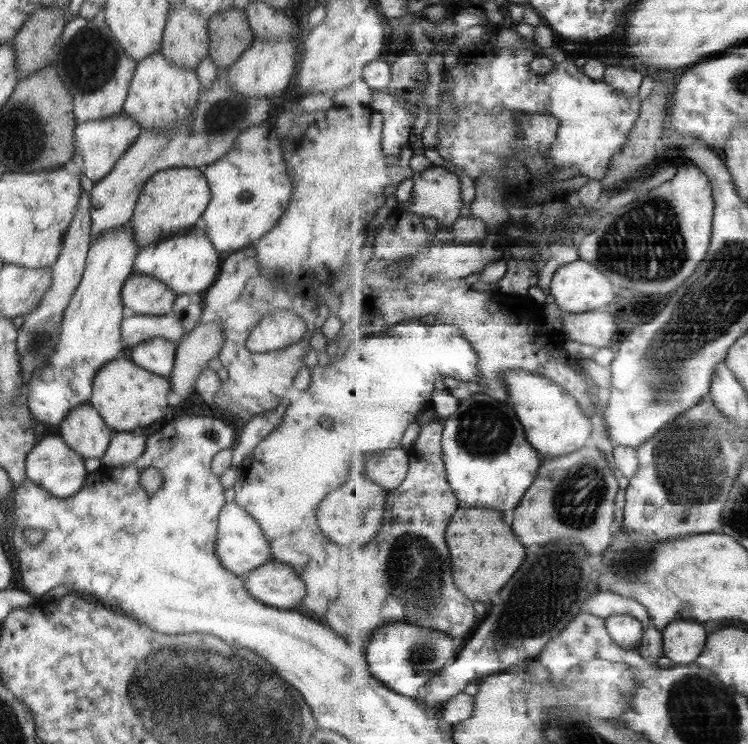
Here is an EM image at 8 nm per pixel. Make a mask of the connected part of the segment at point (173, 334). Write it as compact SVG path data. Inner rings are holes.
M174 314L160 316L131 316L121 322L121 338L125 353L140 342L151 338L165 338L179 343L185 335L184 327Z

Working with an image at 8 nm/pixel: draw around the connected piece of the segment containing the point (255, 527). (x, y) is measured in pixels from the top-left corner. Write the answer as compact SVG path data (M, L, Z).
M228 502L219 512L219 525L216 539L216 552L221 566L236 577L244 577L250 571L264 565L272 558L270 541L260 528L255 518L252 518L236 502Z

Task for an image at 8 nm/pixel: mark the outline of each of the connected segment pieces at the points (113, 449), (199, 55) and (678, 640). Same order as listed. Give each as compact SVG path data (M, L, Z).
M139 431L117 432L101 458L103 465L122 467L138 460L146 448L147 438Z
M171 8L165 22L161 51L176 66L195 70L209 54L208 21L196 10Z
M690 620L673 622L663 631L665 634L665 655L678 664L692 664L706 650L709 633L708 625Z

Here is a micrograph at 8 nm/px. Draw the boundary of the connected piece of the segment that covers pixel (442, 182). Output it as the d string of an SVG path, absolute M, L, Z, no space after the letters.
M434 166L423 173L417 173L416 186L408 206L402 208L412 213L438 219L440 229L453 229L462 217L462 182L460 178L448 171L446 167Z

